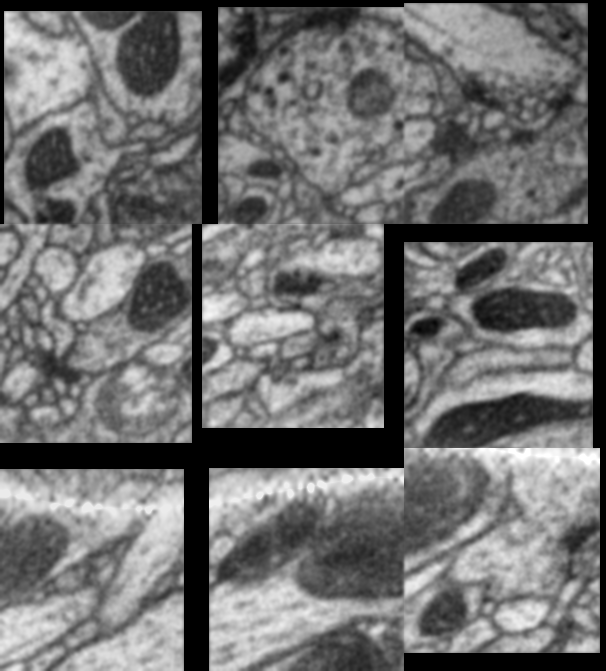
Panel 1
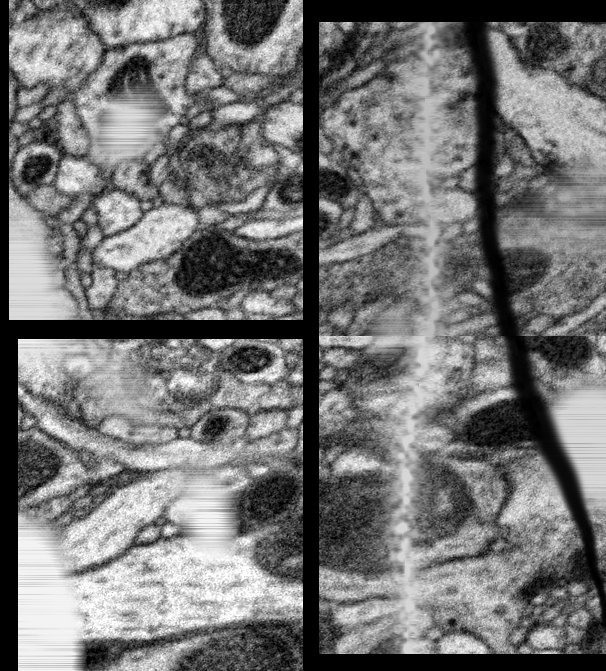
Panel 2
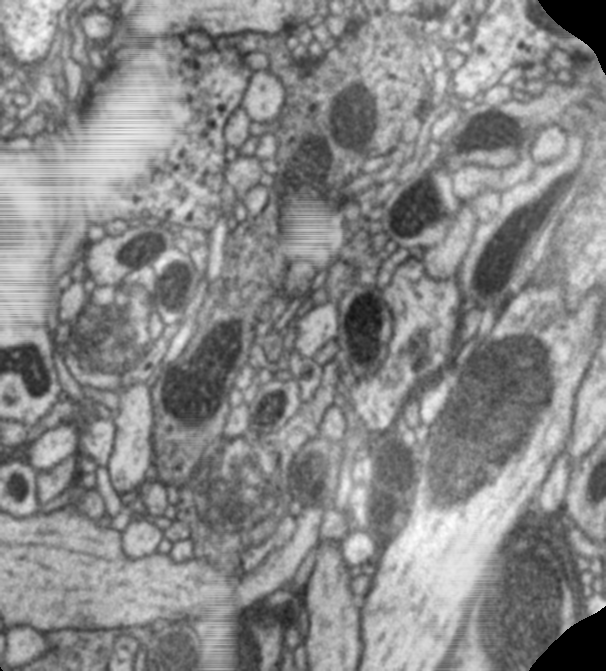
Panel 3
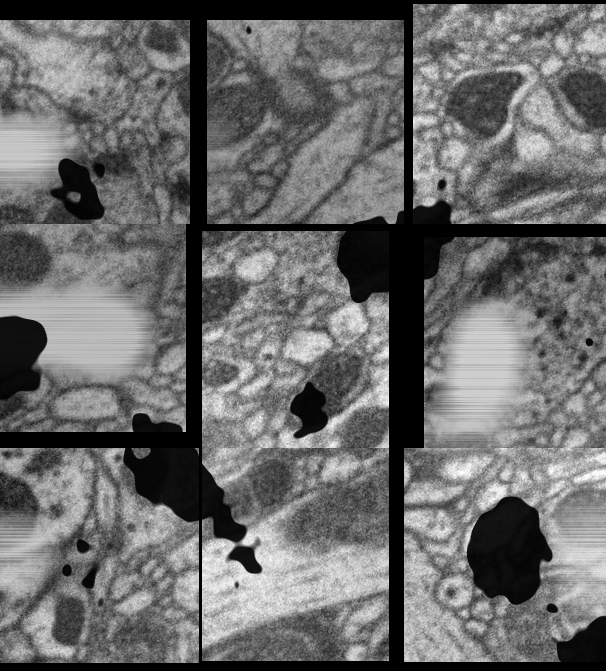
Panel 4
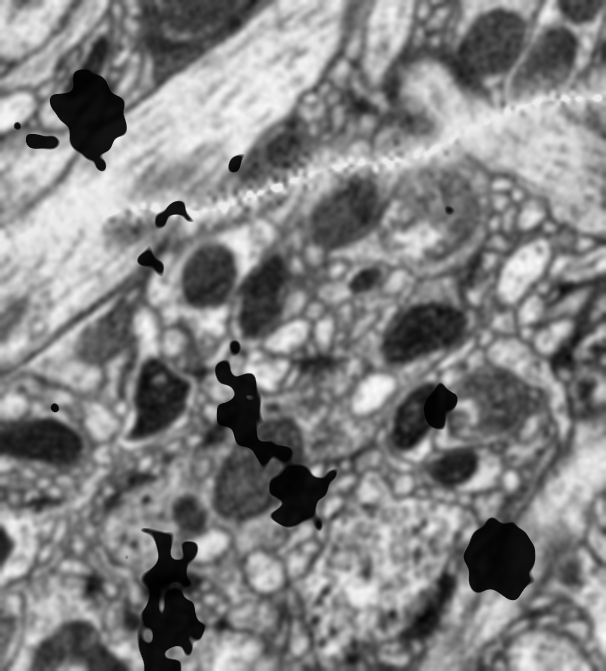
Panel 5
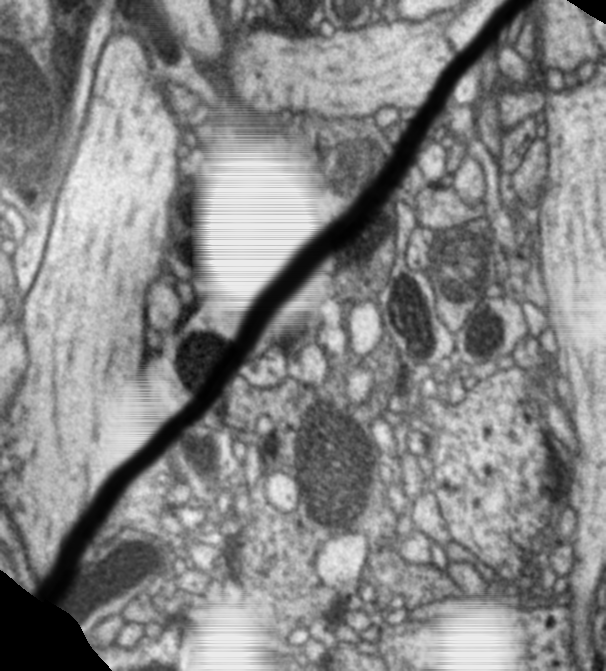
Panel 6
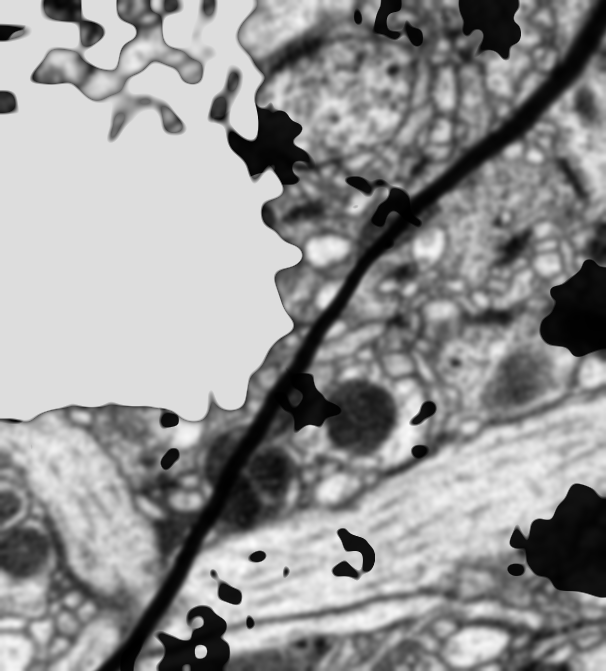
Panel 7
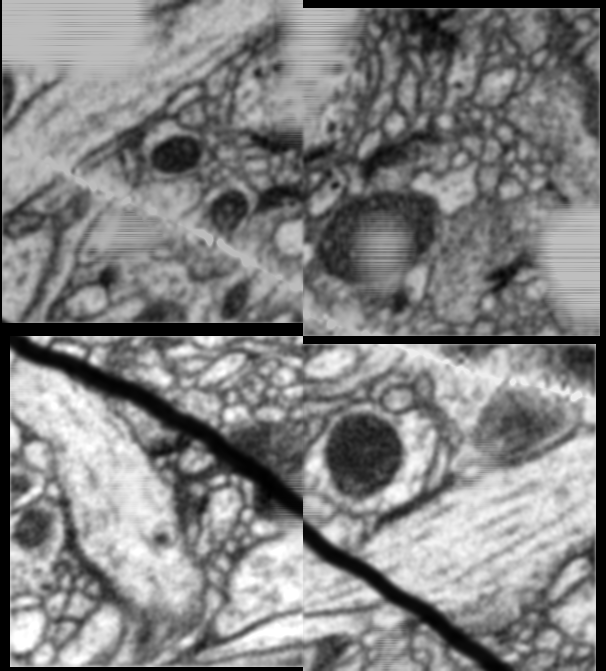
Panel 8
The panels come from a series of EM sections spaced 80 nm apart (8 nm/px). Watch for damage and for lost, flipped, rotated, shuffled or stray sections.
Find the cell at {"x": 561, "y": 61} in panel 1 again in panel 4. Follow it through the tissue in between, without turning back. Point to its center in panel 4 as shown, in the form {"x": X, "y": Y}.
{"x": 83, "y": 76}

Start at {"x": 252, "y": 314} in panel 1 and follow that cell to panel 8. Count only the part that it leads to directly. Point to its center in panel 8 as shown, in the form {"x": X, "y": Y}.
{"x": 330, "y": 364}

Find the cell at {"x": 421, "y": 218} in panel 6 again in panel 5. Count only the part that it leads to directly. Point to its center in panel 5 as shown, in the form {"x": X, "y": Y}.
{"x": 508, "y": 353}

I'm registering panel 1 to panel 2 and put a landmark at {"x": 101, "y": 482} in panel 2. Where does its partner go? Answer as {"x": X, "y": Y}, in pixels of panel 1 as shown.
{"x": 108, "y": 545}

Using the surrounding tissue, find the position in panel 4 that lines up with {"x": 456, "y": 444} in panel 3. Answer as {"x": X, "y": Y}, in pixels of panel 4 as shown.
{"x": 330, "y": 507}

